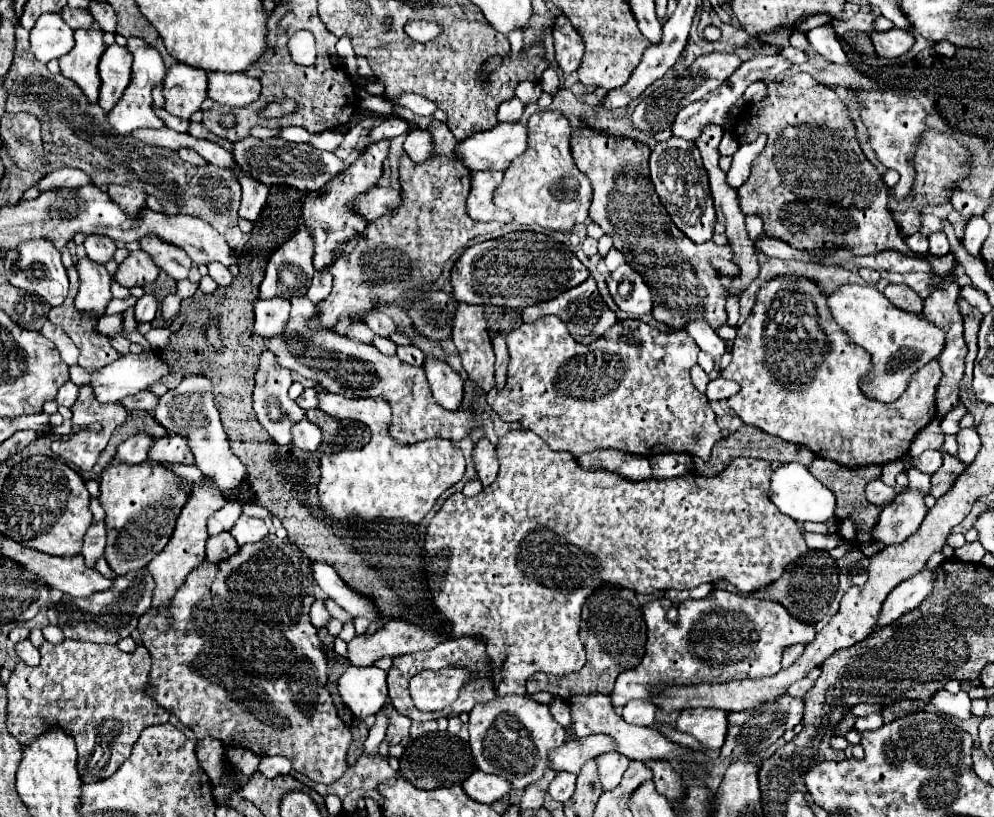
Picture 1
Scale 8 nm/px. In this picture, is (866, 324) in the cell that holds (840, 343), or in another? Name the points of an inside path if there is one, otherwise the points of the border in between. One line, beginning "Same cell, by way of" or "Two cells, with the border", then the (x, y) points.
Two cells, with the border (828, 295), (828, 305), (837, 324), (851, 337), (853, 342), (862, 346), (869, 353), (872, 360), (870, 370), (859, 382), (859, 388), (863, 393)

